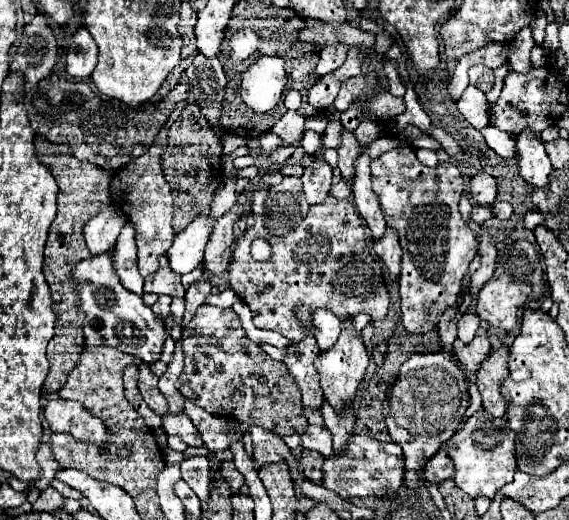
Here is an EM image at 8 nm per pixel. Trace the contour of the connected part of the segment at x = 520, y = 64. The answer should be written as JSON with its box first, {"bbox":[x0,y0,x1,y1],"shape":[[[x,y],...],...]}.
{"bbox":[508,27,535,73],"shape":[[[530,27],[522,29],[512,42],[508,60],[514,71],[518,73],[527,73],[532,66],[530,53],[535,45]]]}

